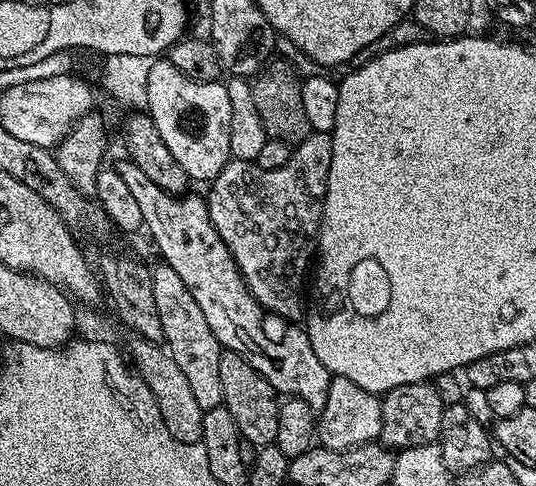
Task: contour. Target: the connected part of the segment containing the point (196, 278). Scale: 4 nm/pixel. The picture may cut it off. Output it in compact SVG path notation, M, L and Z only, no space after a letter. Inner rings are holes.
M132 162L124 163L118 163L116 170L123 178L123 182L127 182L135 202L139 202L139 214L144 231L149 231L154 246L161 251L160 259L169 264L171 270L179 274L179 278L183 278L183 286L187 286L187 290L191 290L191 298L199 302L199 310L203 310L203 318L207 318L207 326L211 326L211 334L215 334L222 349L247 358L247 362L251 362L251 366L255 366L255 370L259 370L259 374L263 374L263 378L271 382L274 392L286 397L298 396L313 409L321 409L327 402L331 373L327 366L323 366L323 362L319 362L315 350L311 350L309 334L300 323L284 320L274 312L266 312L261 303L249 293L237 264L229 254L229 248L223 242L223 238L219 238L211 222L208 203L202 197L200 200L197 196L189 196L190 194L173 196L169 192L164 192L159 186L155 186L155 182L151 182L151 178L147 178L147 174L143 174L143 170L139 170L139 166Z

